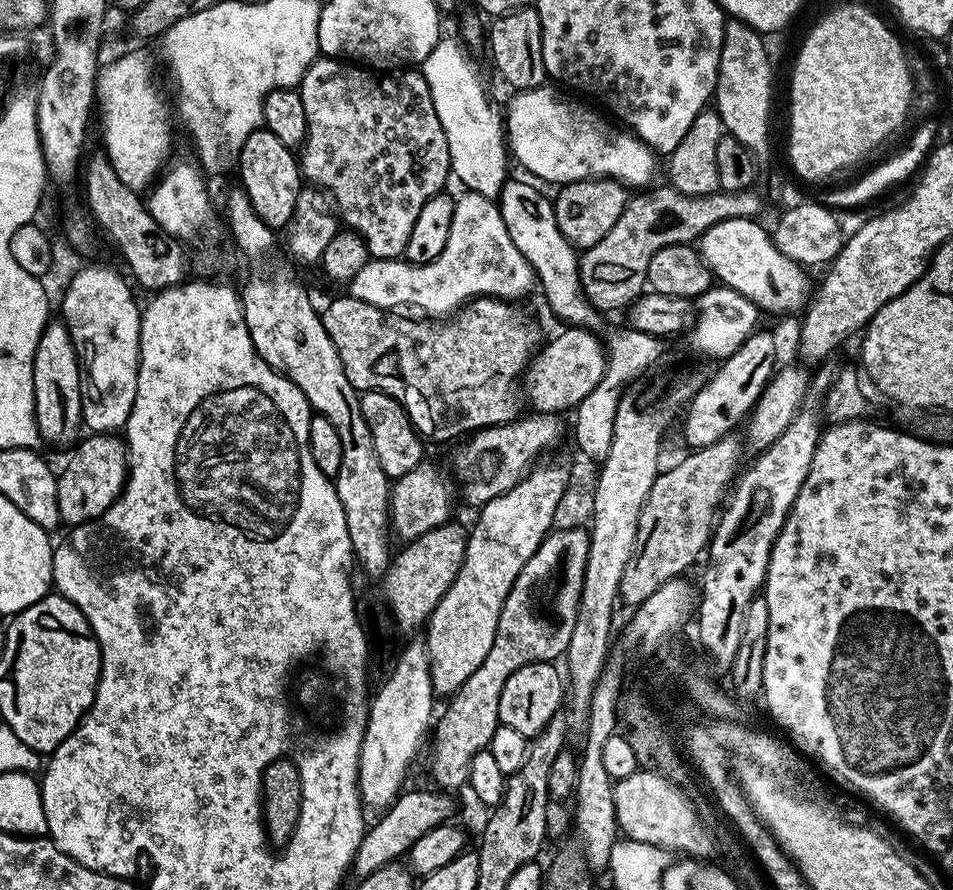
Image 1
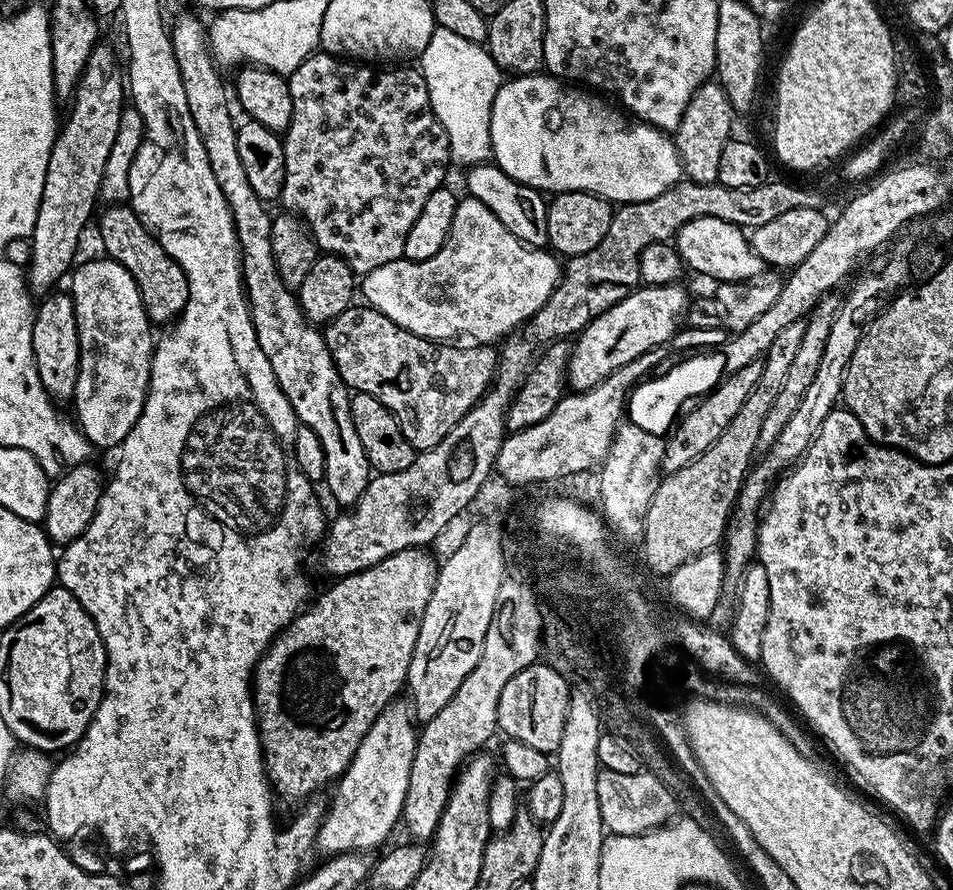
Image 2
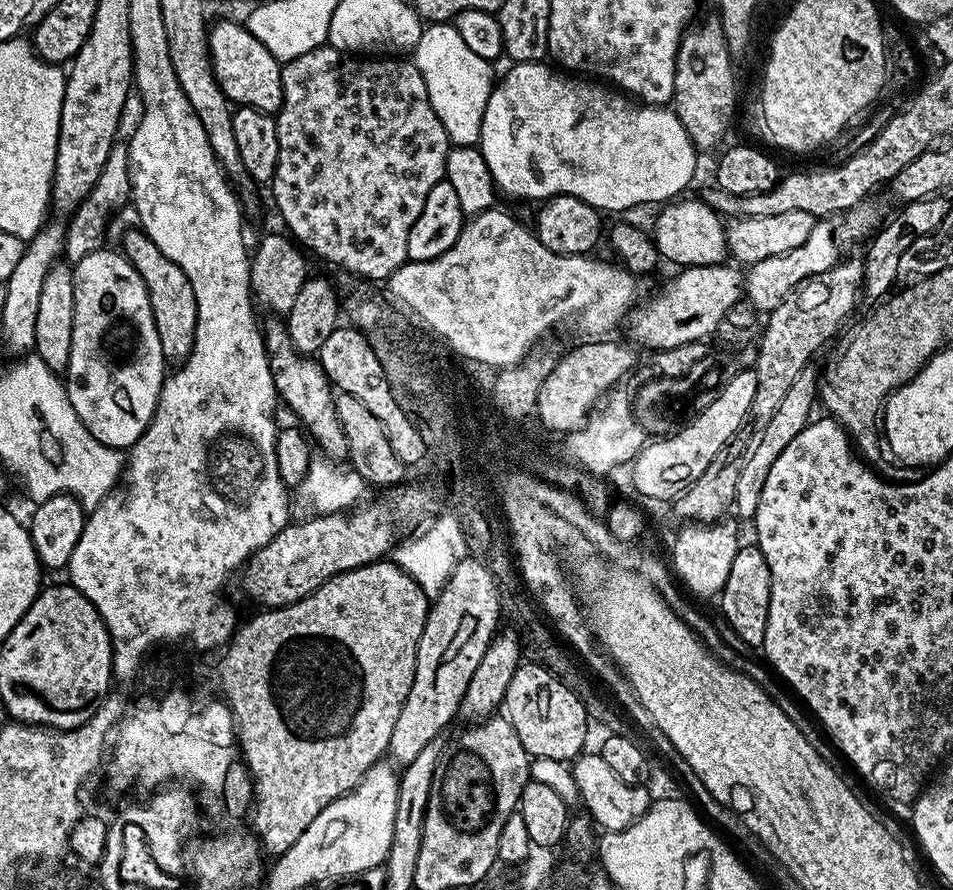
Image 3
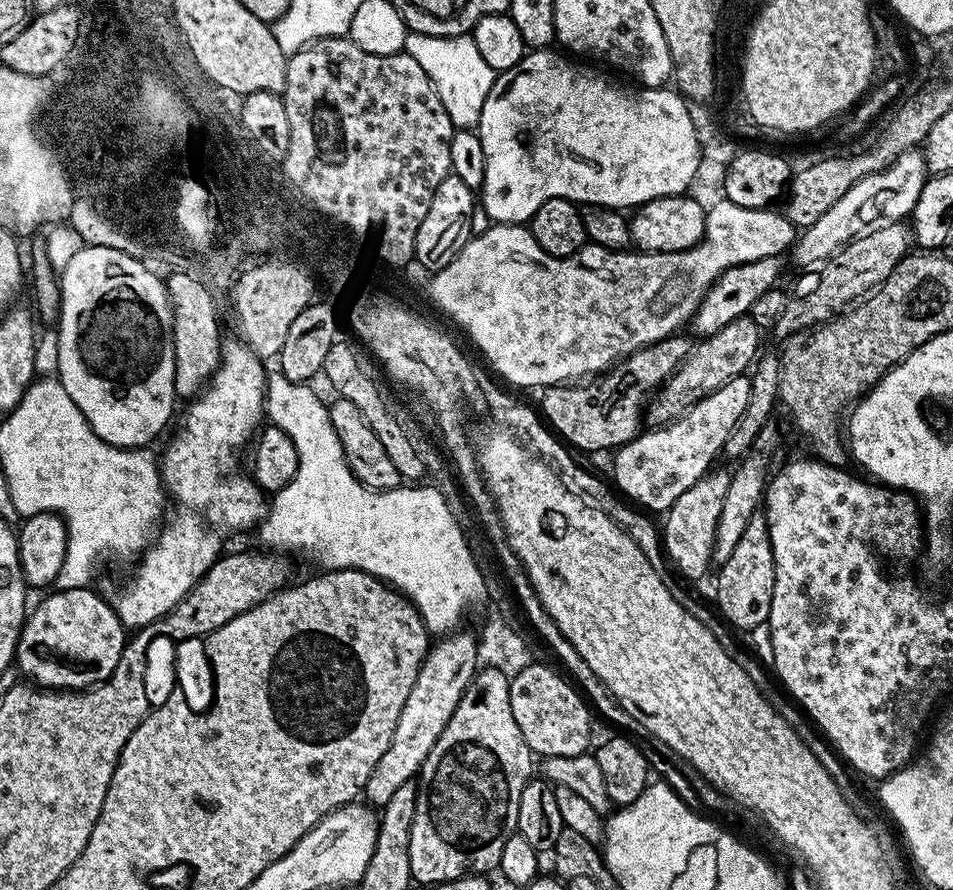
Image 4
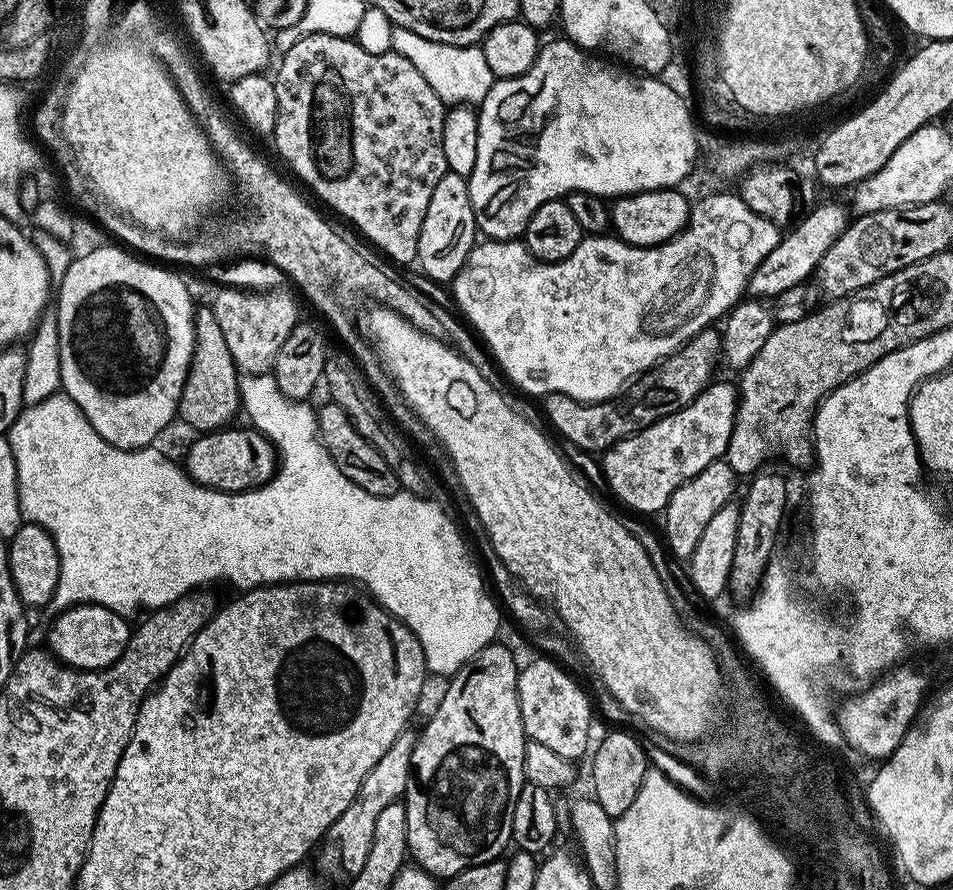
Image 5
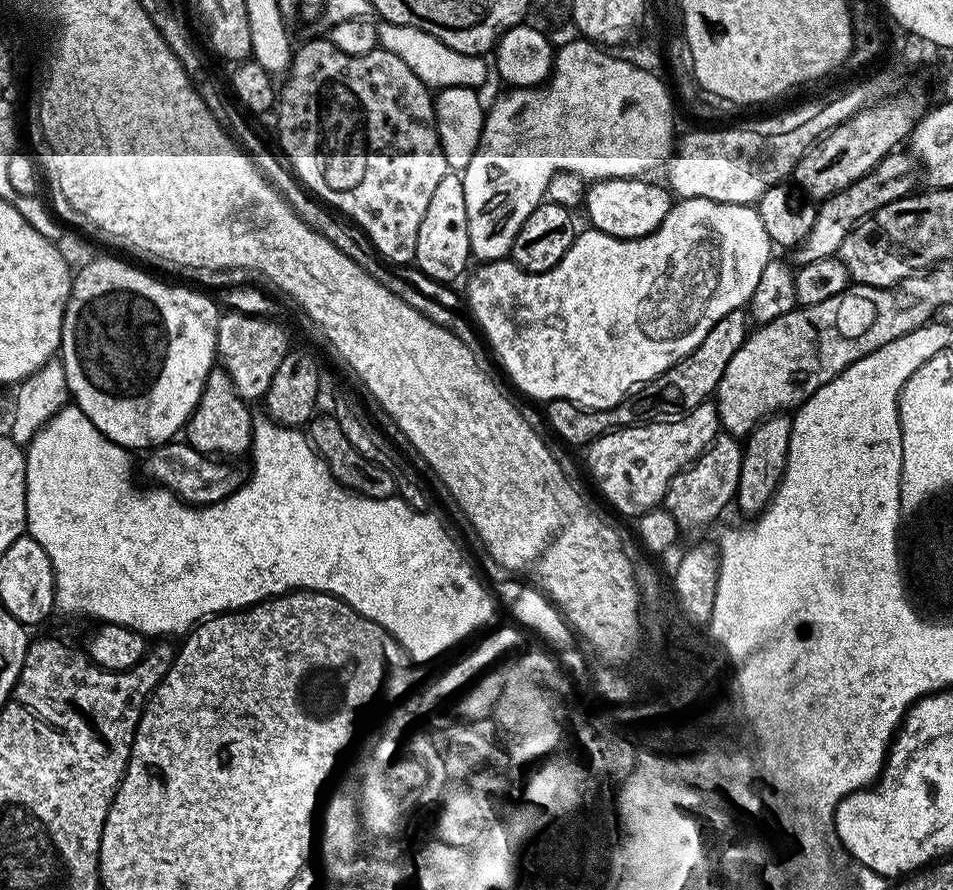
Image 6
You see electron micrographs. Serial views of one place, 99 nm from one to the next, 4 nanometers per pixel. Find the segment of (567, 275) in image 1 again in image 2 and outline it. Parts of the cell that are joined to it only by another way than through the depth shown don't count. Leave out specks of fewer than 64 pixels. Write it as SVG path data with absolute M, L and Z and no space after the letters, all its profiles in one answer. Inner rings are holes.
M494 162L487 164L473 164L467 169L468 192L467 195L473 200L482 202L514 238L518 238L530 248L543 249L548 244L548 205L545 193L536 188L526 186L510 174L506 174Z

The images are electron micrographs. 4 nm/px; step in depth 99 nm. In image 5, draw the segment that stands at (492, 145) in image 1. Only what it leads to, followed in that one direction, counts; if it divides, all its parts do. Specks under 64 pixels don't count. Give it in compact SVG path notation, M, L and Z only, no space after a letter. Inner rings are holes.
M393 27L392 51L414 62L418 74L430 82L430 90L434 90L434 94L438 94L438 98L448 106L479 106L494 83L490 66L486 66L484 49L480 46L459 48L422 38L414 34L414 30Z

